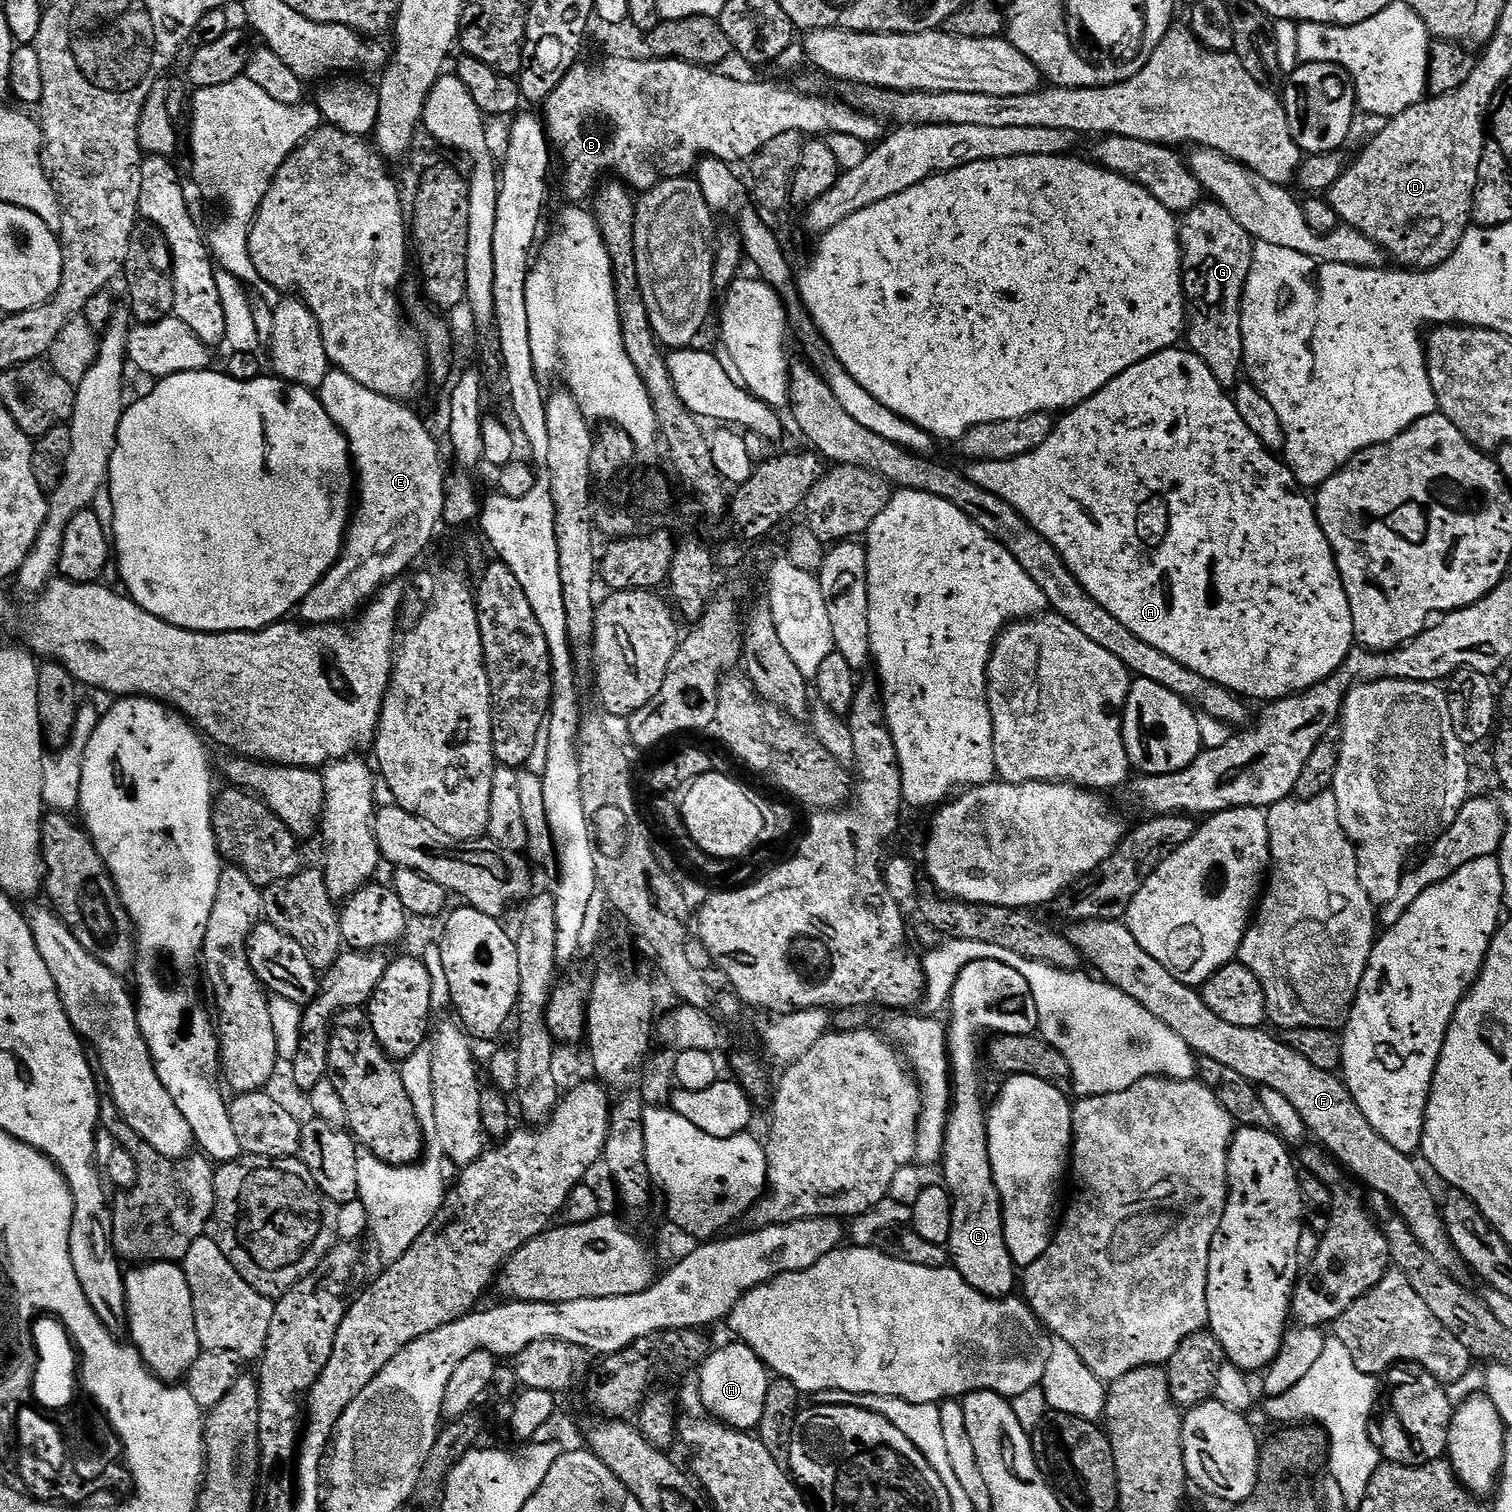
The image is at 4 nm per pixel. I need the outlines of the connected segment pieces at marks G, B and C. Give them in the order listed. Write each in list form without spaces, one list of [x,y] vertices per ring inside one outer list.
[[[1202,202],[1183,213],[1178,224],[1182,275],[1186,301],[1186,344],[1195,356],[1210,366],[1210,374],[1218,378],[1225,390],[1235,389],[1241,383],[1244,372],[1244,339],[1242,338],[1242,302],[1248,275],[1252,269],[1252,236],[1238,222],[1234,222],[1230,210],[1215,202]]]
[[[616,57],[602,60],[601,64],[575,64],[566,78],[562,78],[558,90],[542,105],[549,140],[557,149],[564,148],[564,168],[568,171],[564,176],[564,192],[572,202],[584,202],[580,200],[587,196],[589,199],[609,174],[618,174],[629,188],[643,194],[664,180],[687,177],[706,156],[748,162],[766,142],[778,138],[778,134],[803,132],[808,138],[851,134],[854,138],[876,142],[886,132],[877,117],[851,103],[843,104],[828,96],[807,96],[784,84],[751,84],[748,80],[735,80],[732,76],[723,76],[720,70],[701,68],[699,64],[687,64],[684,60],[627,61]]]
[[[958,1086],[953,1089],[944,1140],[943,1168],[943,1183],[952,1195],[952,1225],[946,1245],[951,1267],[982,1294],[993,1298],[1013,1295],[1018,1288],[1018,1269],[1006,1246],[1004,1207],[1000,1205],[988,1149],[986,1103],[983,1094],[976,1088]]]

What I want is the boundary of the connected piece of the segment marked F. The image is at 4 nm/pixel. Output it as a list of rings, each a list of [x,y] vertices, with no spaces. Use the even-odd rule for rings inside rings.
[[[1081,920],[1073,923],[1069,928],[1072,929],[1067,929],[1067,938],[1080,951],[1081,957],[1087,963],[1089,960],[1101,972],[1097,973],[1112,987],[1122,990],[1122,994],[1134,998],[1134,1002],[1138,1002],[1146,1010],[1150,1010],[1150,1014],[1154,1014],[1154,1018],[1158,1018],[1158,1022],[1170,1026],[1170,1030],[1174,1030],[1174,1034],[1178,1034],[1178,1038],[1182,1038],[1182,1042],[1186,1042],[1186,1046],[1190,1046],[1197,1057],[1222,1062],[1222,1066],[1227,1066],[1229,1070],[1235,1070],[1237,1074],[1242,1074],[1242,1078],[1246,1078],[1251,1084],[1260,1088],[1278,1090],[1278,1094],[1283,1094],[1290,1101],[1290,1106],[1294,1106],[1294,1110],[1298,1110],[1298,1114],[1302,1114],[1302,1122],[1306,1122],[1309,1133],[1313,1137],[1316,1135],[1321,1140],[1317,1141],[1341,1165],[1347,1168],[1348,1164],[1347,1171],[1349,1173],[1352,1171],[1358,1179],[1365,1180],[1373,1188],[1371,1191],[1375,1195],[1383,1196],[1389,1205],[1393,1204],[1396,1207],[1393,1208],[1395,1215],[1403,1218],[1406,1226],[1410,1226],[1414,1238],[1418,1238],[1418,1242],[1424,1247],[1426,1254],[1430,1254],[1430,1258],[1434,1258],[1434,1262],[1438,1262],[1443,1268],[1455,1269],[1455,1264],[1458,1264],[1456,1249],[1453,1248],[1448,1231],[1444,1228],[1444,1218],[1438,1207],[1438,1200],[1436,1204],[1436,1196],[1428,1189],[1423,1174],[1416,1169],[1415,1159],[1402,1154],[1402,1150],[1394,1150],[1394,1146],[1390,1146],[1390,1142],[1386,1142],[1386,1138],[1382,1138],[1382,1134],[1378,1134],[1378,1130],[1374,1130],[1374,1126],[1370,1126],[1370,1122],[1366,1122],[1366,1114],[1362,1114],[1362,1110],[1358,1110],[1358,1102],[1354,1102],[1348,1085],[1337,1073],[1318,1070],[1318,1066],[1314,1066],[1308,1059],[1302,1058],[1302,1054],[1298,1054],[1298,1050],[1294,1050],[1289,1044],[1284,1043],[1283,1039],[1276,1037],[1275,1040],[1264,1028],[1234,1026],[1231,1022],[1218,1018],[1218,1014],[1214,1014],[1214,1010],[1210,1010],[1210,1006],[1206,1006],[1203,995],[1193,985],[1178,982],[1178,978],[1174,978],[1174,974],[1170,974],[1170,970],[1166,970],[1166,966],[1162,966],[1162,962],[1150,958],[1150,954],[1146,954],[1146,950],[1142,950],[1142,946],[1138,946],[1138,938],[1134,938],[1134,934],[1130,934],[1127,923],[1118,920]]]

